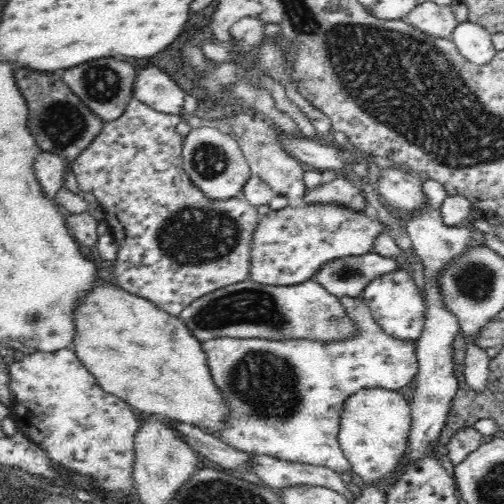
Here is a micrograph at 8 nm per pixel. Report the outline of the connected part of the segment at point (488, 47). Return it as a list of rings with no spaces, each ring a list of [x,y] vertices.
[[[467,20],[456,26],[451,40],[466,61],[472,65],[488,65],[499,51],[492,43],[490,33],[480,24]]]

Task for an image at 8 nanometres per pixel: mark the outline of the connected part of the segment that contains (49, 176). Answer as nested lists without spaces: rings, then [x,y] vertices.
[[[40,151],[33,162],[34,176],[38,179],[42,193],[55,202],[56,193],[63,187],[69,161],[48,151]]]

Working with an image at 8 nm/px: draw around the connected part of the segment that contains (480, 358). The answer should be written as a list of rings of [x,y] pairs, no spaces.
[[[472,341],[465,348],[465,360],[463,363],[463,374],[465,381],[474,390],[484,390],[489,383],[489,372],[491,358],[486,355],[484,349],[474,345]]]

